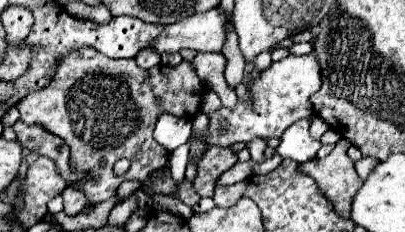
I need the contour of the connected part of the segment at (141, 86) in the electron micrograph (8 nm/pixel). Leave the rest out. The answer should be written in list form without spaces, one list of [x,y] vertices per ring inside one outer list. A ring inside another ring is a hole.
[[[78,49],[62,60],[46,89],[26,95],[16,109],[26,125],[42,125],[66,141],[74,165],[90,173],[90,179],[82,181],[80,189],[92,203],[100,203],[116,195],[122,179],[144,181],[150,173],[162,169],[168,151],[152,137],[160,113],[194,115],[200,109],[202,95],[204,85],[188,61],[176,67],[156,65],[146,71],[134,59],[110,59],[96,49]],[[64,89],[68,99],[62,99]],[[122,157],[130,159],[132,165],[122,177],[116,177],[112,167]]]

